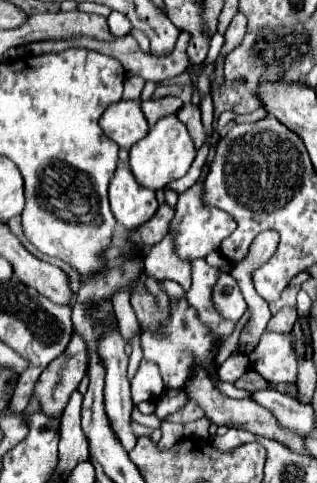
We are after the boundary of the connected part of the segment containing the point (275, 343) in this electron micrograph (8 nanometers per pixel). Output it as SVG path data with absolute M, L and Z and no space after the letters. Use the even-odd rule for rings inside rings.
M264 332L249 359L252 370L268 384L296 384L298 380L298 356L292 334Z

